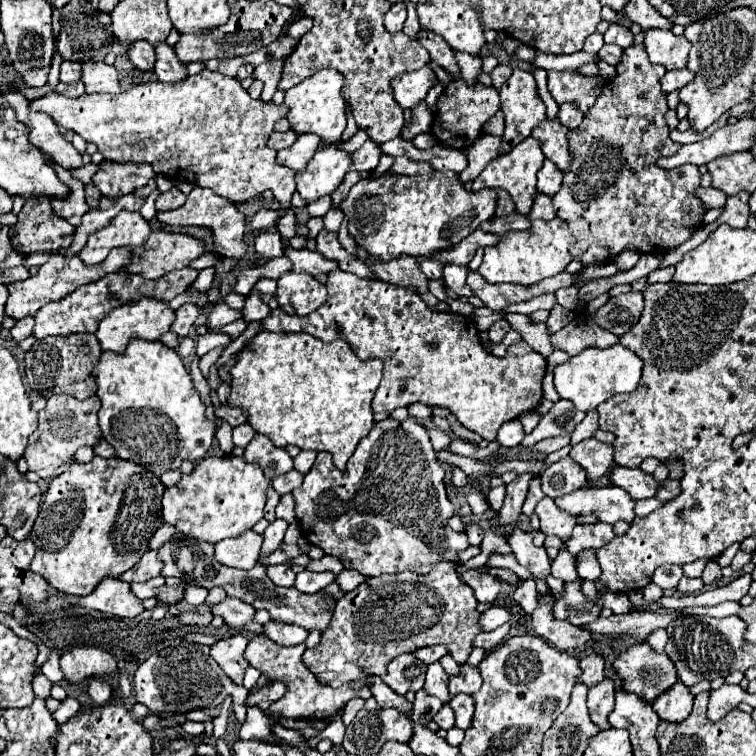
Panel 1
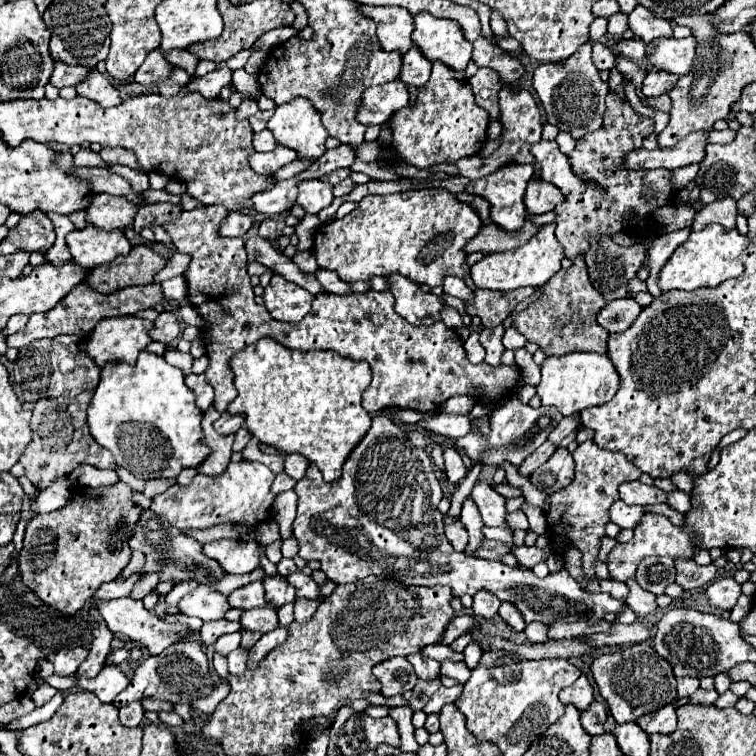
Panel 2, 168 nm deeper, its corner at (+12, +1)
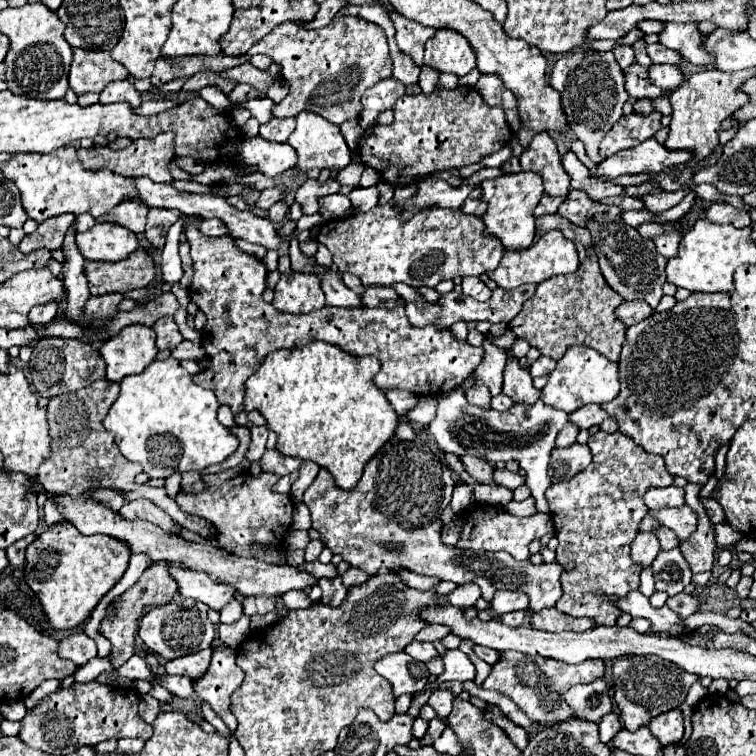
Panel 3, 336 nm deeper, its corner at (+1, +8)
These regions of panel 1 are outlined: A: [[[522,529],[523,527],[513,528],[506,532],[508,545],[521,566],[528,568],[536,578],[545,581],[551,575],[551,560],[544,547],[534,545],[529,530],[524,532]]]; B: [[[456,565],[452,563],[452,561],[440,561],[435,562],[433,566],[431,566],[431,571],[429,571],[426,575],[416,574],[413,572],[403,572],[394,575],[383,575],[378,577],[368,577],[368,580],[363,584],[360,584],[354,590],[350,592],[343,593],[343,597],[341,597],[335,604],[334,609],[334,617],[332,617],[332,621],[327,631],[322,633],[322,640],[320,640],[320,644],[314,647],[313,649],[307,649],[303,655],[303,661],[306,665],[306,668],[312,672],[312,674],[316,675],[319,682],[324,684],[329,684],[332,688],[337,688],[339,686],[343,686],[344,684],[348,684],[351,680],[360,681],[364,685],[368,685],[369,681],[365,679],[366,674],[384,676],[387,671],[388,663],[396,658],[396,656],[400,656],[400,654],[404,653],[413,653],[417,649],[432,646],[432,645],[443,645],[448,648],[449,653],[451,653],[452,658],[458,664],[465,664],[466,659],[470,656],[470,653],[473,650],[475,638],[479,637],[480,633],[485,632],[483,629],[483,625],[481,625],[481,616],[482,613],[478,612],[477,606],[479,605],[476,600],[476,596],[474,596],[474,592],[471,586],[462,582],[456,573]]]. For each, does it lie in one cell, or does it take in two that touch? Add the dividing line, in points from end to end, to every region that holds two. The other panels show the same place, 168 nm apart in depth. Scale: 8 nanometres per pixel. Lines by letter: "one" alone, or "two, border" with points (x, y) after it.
A: one
B: one

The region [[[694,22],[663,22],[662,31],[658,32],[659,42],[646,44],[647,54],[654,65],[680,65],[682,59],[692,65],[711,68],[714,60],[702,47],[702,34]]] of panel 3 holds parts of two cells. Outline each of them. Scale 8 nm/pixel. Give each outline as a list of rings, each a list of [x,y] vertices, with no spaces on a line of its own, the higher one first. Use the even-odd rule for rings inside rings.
[[[663,22],[662,31],[658,32],[659,42],[663,47],[679,52],[682,59],[691,62],[692,65],[711,68],[714,62],[713,56],[703,50],[704,34],[697,27],[698,24],[694,22]]]
[[[655,42],[655,44],[646,44],[647,54],[654,65],[660,64],[675,64],[680,65],[682,62],[682,56],[676,50],[671,50],[670,48],[663,47],[661,42]]]

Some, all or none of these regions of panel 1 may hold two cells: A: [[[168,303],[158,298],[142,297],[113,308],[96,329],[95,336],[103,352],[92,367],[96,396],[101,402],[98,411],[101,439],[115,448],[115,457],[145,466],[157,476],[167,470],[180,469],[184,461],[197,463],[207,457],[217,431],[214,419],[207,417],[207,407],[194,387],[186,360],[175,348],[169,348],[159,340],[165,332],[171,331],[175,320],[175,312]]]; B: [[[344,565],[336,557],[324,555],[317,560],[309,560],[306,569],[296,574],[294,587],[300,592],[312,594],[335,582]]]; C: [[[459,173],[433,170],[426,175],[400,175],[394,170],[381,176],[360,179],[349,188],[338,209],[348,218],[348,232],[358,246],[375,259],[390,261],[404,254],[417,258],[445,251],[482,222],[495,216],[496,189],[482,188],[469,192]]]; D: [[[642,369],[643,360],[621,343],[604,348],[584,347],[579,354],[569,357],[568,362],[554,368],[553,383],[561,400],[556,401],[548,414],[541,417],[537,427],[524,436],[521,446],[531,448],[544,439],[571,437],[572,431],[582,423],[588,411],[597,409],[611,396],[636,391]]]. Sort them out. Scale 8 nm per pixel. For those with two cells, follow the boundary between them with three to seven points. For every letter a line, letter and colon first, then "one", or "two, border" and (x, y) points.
A: two, border (158, 339), (131, 338), (121, 352), (103, 351)
B: two, border (306, 569), (309, 568), (315, 571), (327, 569), (336, 575)
C: one
D: two, border (561, 399), (567, 399), (576, 408), (585, 413)

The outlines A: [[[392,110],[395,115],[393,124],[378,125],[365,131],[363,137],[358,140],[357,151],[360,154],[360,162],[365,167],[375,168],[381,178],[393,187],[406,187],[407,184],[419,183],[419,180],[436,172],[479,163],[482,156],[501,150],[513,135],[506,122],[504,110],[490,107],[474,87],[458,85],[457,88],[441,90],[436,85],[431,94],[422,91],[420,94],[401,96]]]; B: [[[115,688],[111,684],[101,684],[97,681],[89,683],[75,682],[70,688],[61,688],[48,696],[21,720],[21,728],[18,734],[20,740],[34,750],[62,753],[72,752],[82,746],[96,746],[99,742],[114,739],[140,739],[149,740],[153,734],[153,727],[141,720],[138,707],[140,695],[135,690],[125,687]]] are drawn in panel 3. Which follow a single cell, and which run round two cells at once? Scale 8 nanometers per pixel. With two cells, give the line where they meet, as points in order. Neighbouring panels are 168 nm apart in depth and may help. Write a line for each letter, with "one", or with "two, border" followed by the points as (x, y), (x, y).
A: one
B: one

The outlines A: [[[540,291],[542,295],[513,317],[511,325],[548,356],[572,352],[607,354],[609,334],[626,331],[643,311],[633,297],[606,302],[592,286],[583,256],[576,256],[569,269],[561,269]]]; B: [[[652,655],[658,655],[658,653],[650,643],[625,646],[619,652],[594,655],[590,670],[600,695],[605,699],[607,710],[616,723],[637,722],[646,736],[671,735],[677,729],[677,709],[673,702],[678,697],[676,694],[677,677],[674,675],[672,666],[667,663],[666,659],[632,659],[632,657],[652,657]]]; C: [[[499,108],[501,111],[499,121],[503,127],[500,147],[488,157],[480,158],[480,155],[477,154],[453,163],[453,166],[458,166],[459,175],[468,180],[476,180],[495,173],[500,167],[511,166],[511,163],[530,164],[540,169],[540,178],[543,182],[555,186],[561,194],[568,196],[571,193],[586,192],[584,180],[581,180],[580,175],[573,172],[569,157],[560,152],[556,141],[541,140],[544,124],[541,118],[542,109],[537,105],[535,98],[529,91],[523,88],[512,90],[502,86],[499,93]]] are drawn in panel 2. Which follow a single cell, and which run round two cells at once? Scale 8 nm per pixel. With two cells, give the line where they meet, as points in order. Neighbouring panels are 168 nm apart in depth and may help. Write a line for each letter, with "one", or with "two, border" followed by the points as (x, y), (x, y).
A: two, border (607, 302), (599, 310), (596, 321), (608, 334)
B: two, border (672, 704), (668, 703), (653, 712), (643, 714), (637, 721)
C: two, border (541, 140), (530, 148), (536, 165)

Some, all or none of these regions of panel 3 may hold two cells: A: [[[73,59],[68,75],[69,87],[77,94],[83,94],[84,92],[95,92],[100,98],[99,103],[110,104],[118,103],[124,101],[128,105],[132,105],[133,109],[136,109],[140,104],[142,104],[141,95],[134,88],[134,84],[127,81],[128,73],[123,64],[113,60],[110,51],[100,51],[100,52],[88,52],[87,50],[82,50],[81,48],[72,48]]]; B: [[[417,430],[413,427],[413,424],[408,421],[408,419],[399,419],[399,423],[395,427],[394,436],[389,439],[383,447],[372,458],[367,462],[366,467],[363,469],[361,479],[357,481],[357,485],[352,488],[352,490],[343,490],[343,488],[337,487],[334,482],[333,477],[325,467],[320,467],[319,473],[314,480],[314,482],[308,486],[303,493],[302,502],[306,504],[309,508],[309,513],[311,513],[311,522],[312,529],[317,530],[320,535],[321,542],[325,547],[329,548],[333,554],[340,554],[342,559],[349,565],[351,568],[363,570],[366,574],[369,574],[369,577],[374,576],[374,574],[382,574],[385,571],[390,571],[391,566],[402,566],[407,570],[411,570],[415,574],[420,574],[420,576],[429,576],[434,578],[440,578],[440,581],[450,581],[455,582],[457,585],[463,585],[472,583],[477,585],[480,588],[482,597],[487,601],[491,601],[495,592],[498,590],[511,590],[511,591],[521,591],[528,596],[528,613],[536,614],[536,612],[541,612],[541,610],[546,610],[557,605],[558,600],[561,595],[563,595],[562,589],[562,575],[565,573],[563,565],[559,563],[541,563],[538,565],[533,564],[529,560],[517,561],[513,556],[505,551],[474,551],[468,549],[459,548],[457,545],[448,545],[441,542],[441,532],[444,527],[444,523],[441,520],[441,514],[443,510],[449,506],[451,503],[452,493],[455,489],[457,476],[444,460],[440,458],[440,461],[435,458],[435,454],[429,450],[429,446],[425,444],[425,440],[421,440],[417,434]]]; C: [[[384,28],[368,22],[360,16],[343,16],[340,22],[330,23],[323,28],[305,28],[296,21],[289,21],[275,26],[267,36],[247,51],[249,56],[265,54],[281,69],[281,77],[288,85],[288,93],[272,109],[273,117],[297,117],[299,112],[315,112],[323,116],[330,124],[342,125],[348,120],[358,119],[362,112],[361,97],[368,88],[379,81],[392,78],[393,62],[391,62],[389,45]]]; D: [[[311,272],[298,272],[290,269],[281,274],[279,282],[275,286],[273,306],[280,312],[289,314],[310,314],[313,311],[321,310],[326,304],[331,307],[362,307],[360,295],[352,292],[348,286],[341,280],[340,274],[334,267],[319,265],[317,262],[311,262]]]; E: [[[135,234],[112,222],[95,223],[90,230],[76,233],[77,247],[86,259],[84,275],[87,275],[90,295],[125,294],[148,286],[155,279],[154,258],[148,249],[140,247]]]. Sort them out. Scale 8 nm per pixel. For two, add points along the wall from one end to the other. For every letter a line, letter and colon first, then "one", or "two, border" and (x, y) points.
A: two, border (126, 79), (110, 81), (97, 94)
B: one
C: one
D: two, border (311, 272), (319, 280), (326, 303)
E: two, border (140, 247), (137, 247), (124, 258), (116, 261), (86, 261)

